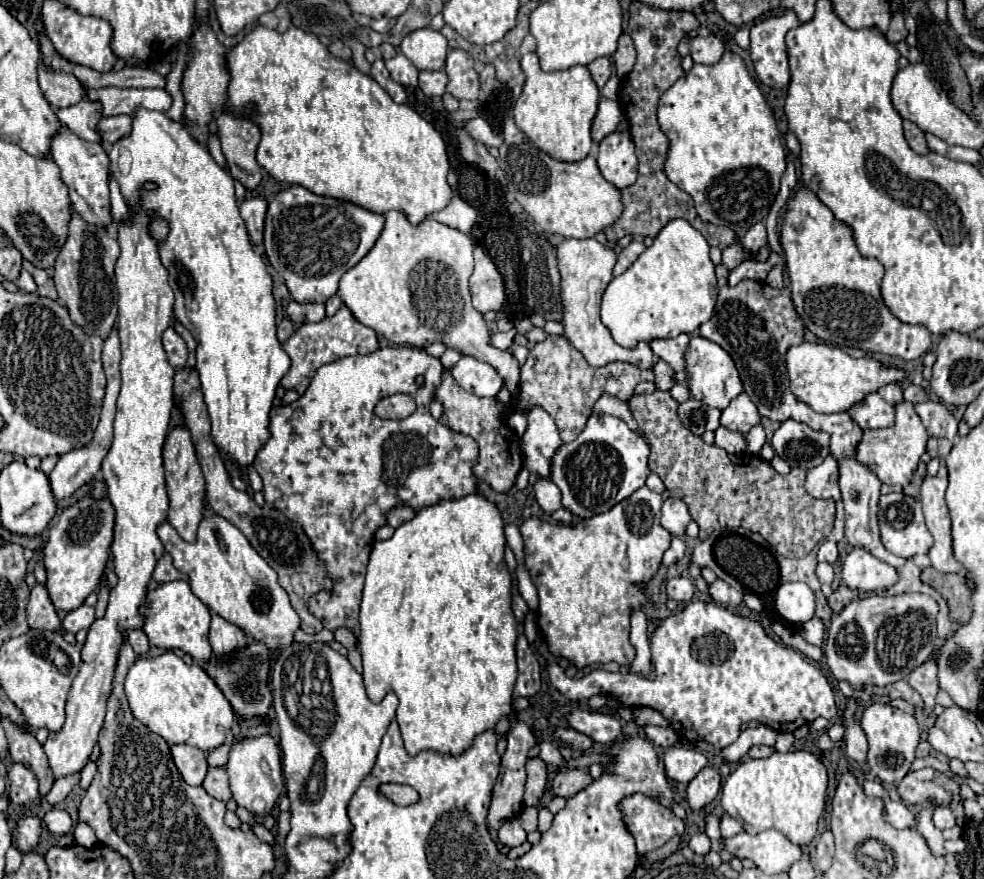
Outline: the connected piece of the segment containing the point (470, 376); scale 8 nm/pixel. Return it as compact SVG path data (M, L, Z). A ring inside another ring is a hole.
M462 357L452 369L456 383L478 397L496 397L502 389L502 379L491 365L480 363L474 357Z

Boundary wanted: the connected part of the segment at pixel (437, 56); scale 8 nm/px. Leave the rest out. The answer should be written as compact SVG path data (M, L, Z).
M430 27L416 29L400 43L400 51L416 65L416 69L442 69L448 55L448 41L440 31Z

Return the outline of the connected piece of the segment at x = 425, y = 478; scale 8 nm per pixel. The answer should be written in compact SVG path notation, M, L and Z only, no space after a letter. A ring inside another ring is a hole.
M386 347L370 355L344 357L322 365L298 401L274 407L270 413L272 437L258 451L254 467L264 481L262 493L266 503L282 511L290 521L296 521L312 541L312 549L316 549L318 557L326 563L328 577L332 577L332 593L316 593L316 597L308 601L308 609L312 609L312 615L320 617L330 631L348 627L356 637L360 635L358 607L364 573L374 543L372 537L378 527L386 525L384 513L388 513L388 509L404 505L418 511L478 491L478 479L472 471L478 457L476 441L464 433L452 433L452 429L430 415L430 403L436 385L440 385L442 371L440 359L416 347ZM416 375L424 375L426 383L422 387L416 387ZM390 393L408 393L416 397L418 409L400 421L376 417L374 405Z

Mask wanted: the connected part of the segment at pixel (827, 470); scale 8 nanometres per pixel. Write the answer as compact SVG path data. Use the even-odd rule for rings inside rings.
M828 455L818 467L806 473L806 491L816 499L840 499L838 465L832 455Z

